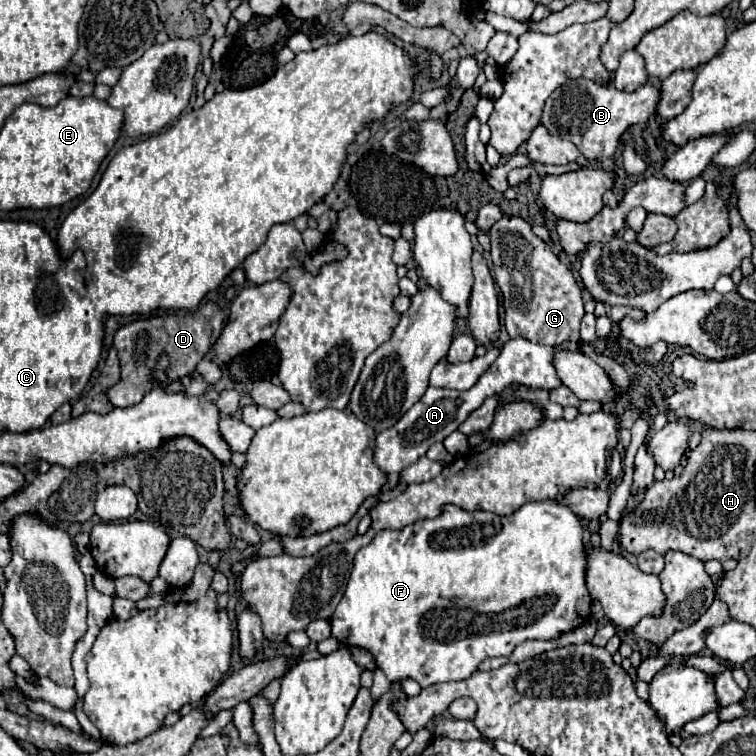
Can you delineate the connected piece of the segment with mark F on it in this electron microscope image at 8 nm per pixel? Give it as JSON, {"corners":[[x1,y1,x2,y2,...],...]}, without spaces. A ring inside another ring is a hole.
{"corners":[[557,499,529,501,509,517,501,517,487,511,467,513,463,509,455,509,455,505,447,505,447,509,443,509,443,513,435,521,419,521,415,525,407,525,407,529,401,531,379,531,367,547,359,549,353,561,351,579,347,583,343,599,337,605,335,613,331,615,331,635,347,647,359,647,369,651,375,657,377,667,387,675,391,683,415,679,421,687,429,687,443,681,467,679,471,673,477,671,477,665,487,657,501,657,501,655,509,657,511,651,527,639,555,639,567,631,577,629,589,619,591,597,585,581,587,561,583,557,583,551,585,549,583,549,581,521,565,503]]}

